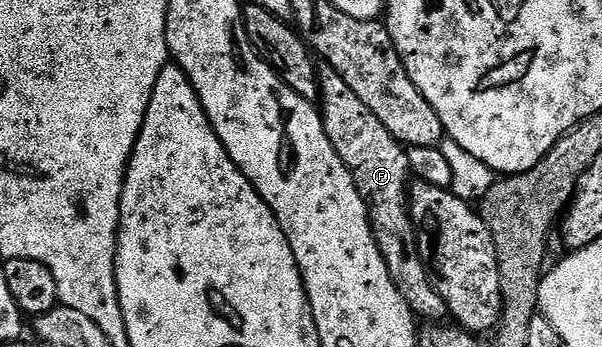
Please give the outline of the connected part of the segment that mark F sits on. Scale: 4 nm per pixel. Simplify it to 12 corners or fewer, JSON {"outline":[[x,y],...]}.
{"outline":[[329,65],[321,122],[414,318],[441,323],[409,214],[406,146]]}

